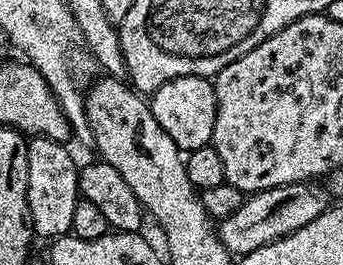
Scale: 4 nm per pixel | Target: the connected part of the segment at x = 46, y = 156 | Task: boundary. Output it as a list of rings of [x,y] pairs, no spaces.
[[[35,135],[27,143],[27,162],[29,179],[27,180],[27,202],[31,216],[31,228],[34,236],[54,239],[68,236],[72,232],[73,213],[81,200],[79,195],[79,170],[71,158],[68,146],[42,135]]]

